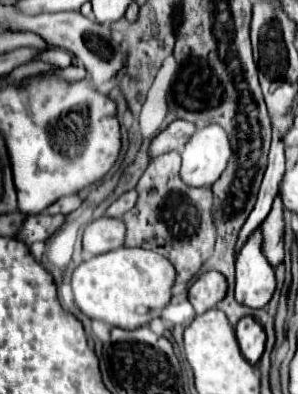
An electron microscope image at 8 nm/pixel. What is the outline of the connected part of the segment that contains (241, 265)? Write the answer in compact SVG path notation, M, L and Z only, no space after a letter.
M256 228L236 254L236 300L248 308L264 308L274 290L274 268L262 252L262 228Z

